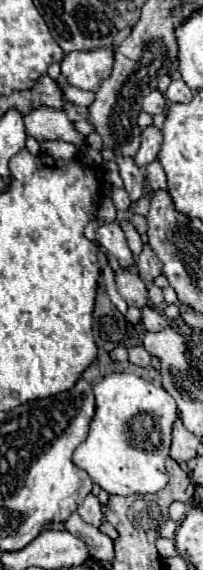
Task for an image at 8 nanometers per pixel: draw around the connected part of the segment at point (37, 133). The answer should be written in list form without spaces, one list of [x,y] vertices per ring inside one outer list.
[[[40,107],[24,115],[24,125],[26,125],[26,133],[32,135],[38,143],[60,139],[60,141],[70,141],[76,147],[84,145],[84,137],[72,127],[64,111]]]

